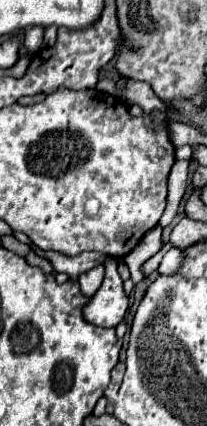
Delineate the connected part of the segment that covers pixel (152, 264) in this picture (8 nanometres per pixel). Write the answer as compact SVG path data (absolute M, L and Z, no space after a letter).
M170 242L164 243L160 251L155 254L152 258L146 261L142 266L142 272L144 276L148 276L154 270L157 270L164 254L172 247Z

